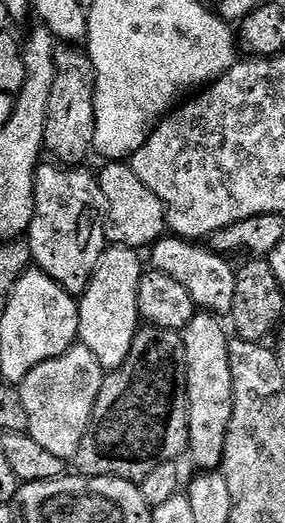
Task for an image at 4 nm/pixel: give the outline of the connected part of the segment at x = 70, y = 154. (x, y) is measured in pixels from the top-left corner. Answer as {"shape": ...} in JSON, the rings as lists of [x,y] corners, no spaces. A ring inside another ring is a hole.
{"shape":[[[64,41],[53,48],[55,57],[55,85],[51,93],[51,105],[47,109],[47,129],[45,130],[45,151],[62,165],[81,165],[88,155],[94,154],[95,141],[95,101],[93,84],[97,74],[89,59],[88,50]]]}

